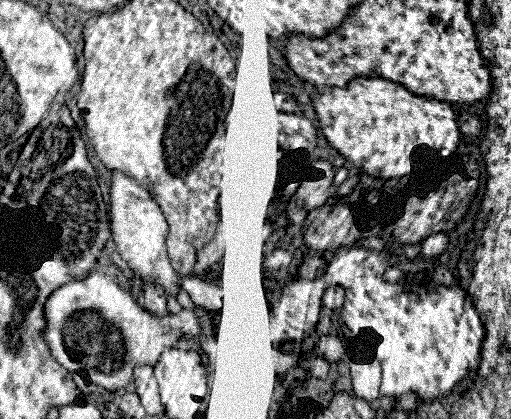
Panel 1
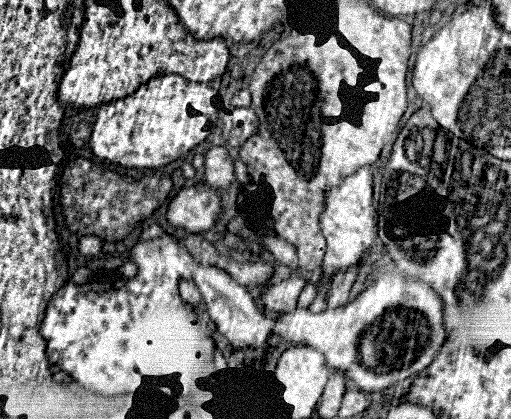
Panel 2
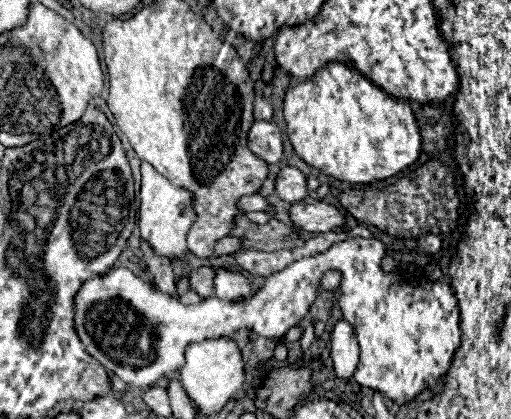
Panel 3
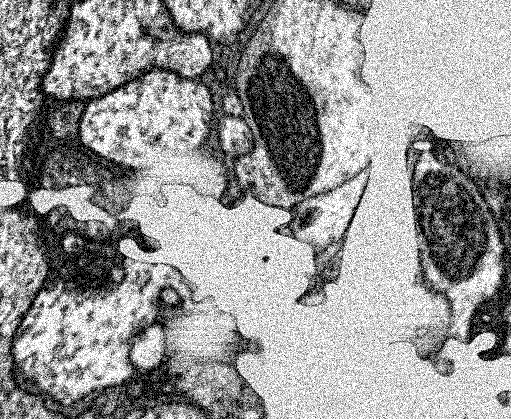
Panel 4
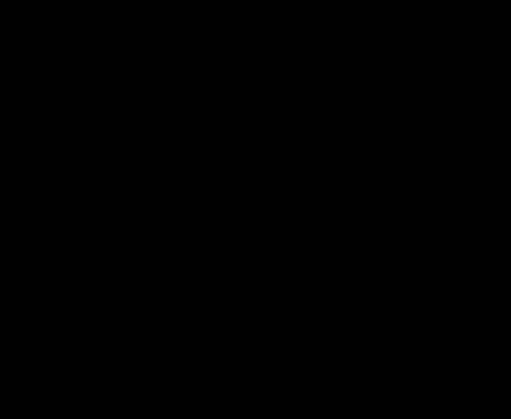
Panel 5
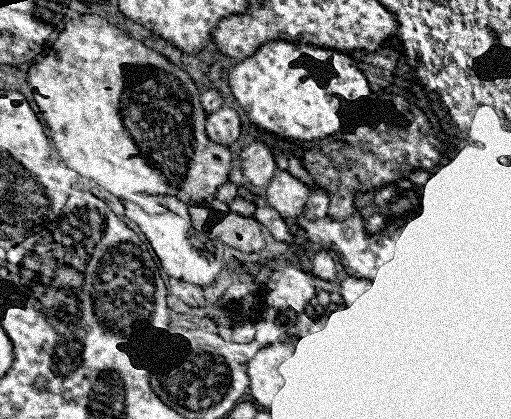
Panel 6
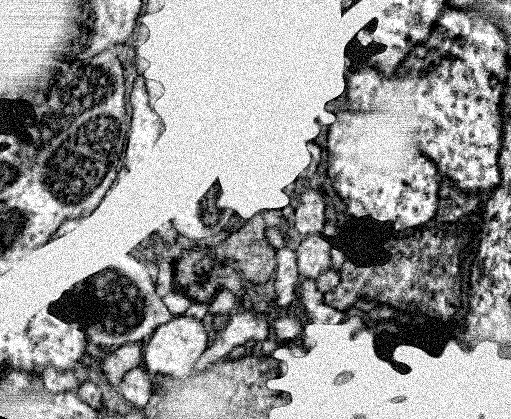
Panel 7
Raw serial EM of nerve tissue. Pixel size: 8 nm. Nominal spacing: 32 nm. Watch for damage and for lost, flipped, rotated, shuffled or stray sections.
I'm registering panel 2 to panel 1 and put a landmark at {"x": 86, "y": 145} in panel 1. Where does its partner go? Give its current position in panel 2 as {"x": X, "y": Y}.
{"x": 390, "y": 144}

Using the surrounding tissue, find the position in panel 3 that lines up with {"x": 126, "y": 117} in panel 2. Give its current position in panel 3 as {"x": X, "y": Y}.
{"x": 384, "y": 122}

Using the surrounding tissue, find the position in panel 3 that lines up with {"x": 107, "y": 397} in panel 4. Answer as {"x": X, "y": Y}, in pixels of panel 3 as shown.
{"x": 372, "y": 399}

